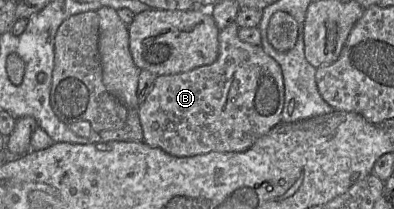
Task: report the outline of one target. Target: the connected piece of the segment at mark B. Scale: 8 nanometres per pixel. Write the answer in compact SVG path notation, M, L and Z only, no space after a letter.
M233 23L220 30L219 53L212 64L179 74L157 76L152 90L138 107L143 142L176 157L213 151L244 152L282 122L285 87L281 67L260 45L241 41L238 37L239 28Z

